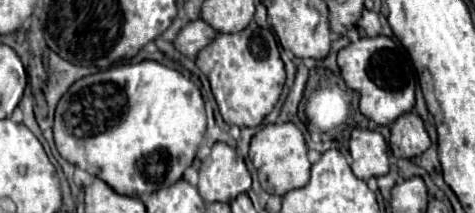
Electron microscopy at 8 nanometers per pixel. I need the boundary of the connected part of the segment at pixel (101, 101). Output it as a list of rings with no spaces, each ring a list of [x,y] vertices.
[[[143,60],[139,64],[121,64],[121,66],[113,66],[109,70],[103,70],[103,72],[97,72],[97,74],[91,74],[91,76],[85,76],[81,80],[77,80],[69,90],[67,94],[59,100],[57,104],[57,110],[55,110],[55,124],[53,124],[53,134],[55,134],[55,146],[59,150],[59,154],[71,162],[73,166],[79,166],[81,170],[101,178],[103,182],[107,182],[113,190],[117,190],[119,194],[127,194],[127,196],[141,196],[145,192],[155,192],[159,188],[165,188],[165,186],[171,186],[173,182],[181,180],[185,168],[191,166],[193,158],[195,158],[195,152],[197,152],[197,146],[199,142],[203,140],[203,134],[205,134],[205,104],[203,104],[203,96],[201,96],[201,90],[189,80],[185,78],[181,72],[173,70],[173,68],[167,68],[159,62],[153,62],[153,60]]]

